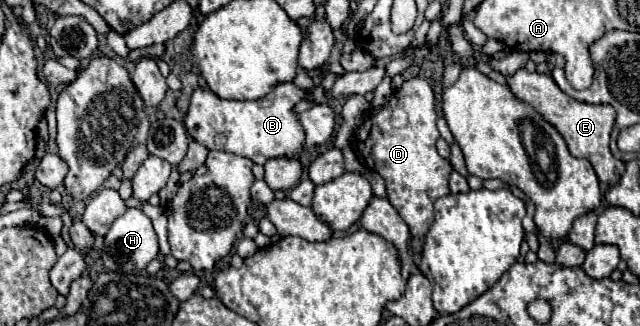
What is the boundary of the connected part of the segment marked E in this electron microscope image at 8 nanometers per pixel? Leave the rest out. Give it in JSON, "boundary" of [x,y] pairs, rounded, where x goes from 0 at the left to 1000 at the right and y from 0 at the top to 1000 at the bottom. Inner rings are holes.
{"boundary":[[[822,209],[806,215],[800,233],[791,233],[791,258],[797,270],[797,282],[828,319],[850,368],[856,368],[884,429],[888,460],[894,466],[894,479],[900,485],[916,485],[922,491],[922,503],[928,509],[938,558],[944,564],[959,564],[966,534],[975,528],[975,497],[963,491],[950,454],[953,436],[953,405],[959,387],[959,362],[963,362],[963,337],[953,319],[913,319],[903,313],[891,294],[884,294],[866,252],[866,239],[859,227],[841,227],[841,221],[825,221]]]}

